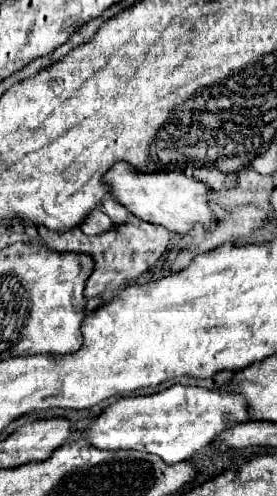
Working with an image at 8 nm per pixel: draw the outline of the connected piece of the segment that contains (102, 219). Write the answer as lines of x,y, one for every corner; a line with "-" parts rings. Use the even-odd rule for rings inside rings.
93,210
93,212
79,224
79,228
81,228
81,232
85,232
87,236
97,236
97,234
103,234
103,232
111,230
111,228
113,228
113,222
111,222
111,218
109,218
105,212

